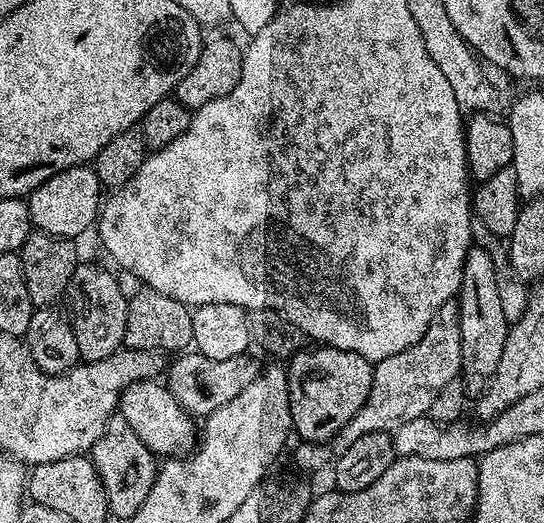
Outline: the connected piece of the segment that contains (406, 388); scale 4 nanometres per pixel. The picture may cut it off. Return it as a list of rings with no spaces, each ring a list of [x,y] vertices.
[[[450,300],[449,302],[445,302],[445,306],[441,306],[441,310],[437,310],[433,322],[429,322],[425,334],[418,342],[405,350],[401,350],[401,354],[393,354],[389,358],[380,360],[374,365],[371,393],[365,402],[365,406],[361,406],[361,410],[357,410],[357,414],[353,414],[353,418],[336,434],[334,440],[326,444],[296,443],[296,462],[299,463],[305,471],[315,472],[318,468],[325,467],[327,463],[327,467],[332,463],[333,453],[338,454],[349,450],[349,446],[353,446],[353,442],[357,442],[357,438],[361,438],[361,434],[373,434],[374,432],[394,433],[397,426],[405,426],[405,422],[413,422],[413,418],[421,418],[422,416],[428,415],[433,406],[433,398],[437,398],[437,393],[439,393],[448,382],[456,380],[460,372],[461,326],[459,325],[459,305],[455,300]]]

